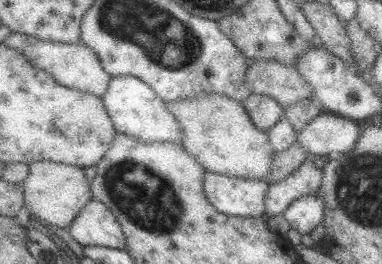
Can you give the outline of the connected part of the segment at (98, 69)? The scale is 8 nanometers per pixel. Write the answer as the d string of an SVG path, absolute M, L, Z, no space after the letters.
M27 35L24 52L27 57L41 69L52 73L63 85L71 89L94 93L97 97L105 97L110 92L114 75L106 70L102 58L95 49L87 44L67 44L53 41L44 41L34 36Z

